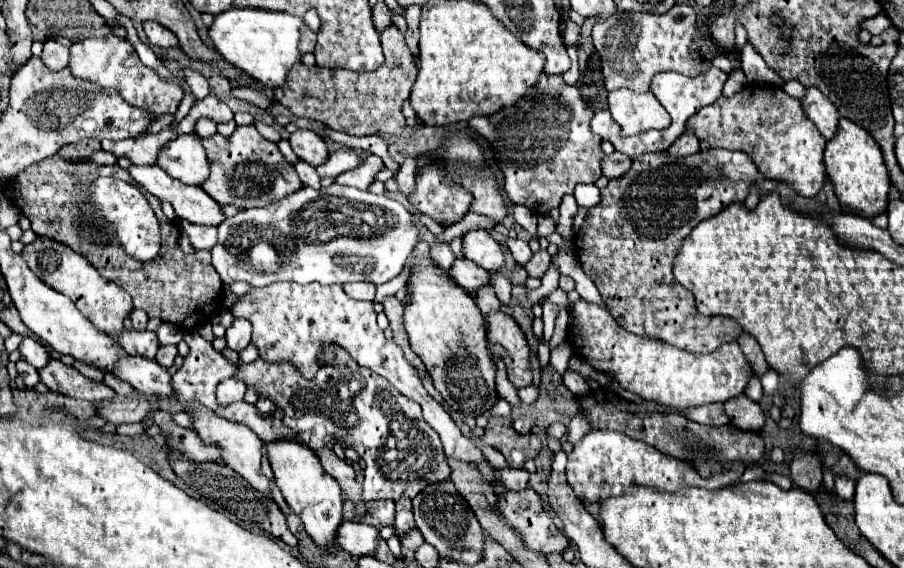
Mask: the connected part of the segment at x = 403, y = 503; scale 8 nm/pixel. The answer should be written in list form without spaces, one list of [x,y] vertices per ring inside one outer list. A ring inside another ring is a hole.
[[[400,498],[396,502],[396,522],[394,522],[394,530],[398,534],[406,534],[414,526],[416,524],[414,524],[414,518],[412,518],[412,504],[410,504],[410,500]]]

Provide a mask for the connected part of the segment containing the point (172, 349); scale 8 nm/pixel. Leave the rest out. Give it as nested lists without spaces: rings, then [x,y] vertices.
[[[160,346],[160,348],[158,348],[158,354],[156,354],[156,360],[158,360],[158,364],[162,364],[164,368],[170,368],[170,366],[174,364],[176,354],[178,354],[176,346]]]

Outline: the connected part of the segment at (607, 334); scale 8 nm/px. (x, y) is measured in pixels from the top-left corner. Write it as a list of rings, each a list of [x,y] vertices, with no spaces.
[[[578,300],[570,306],[568,342],[592,368],[616,376],[624,390],[672,408],[690,410],[712,402],[726,402],[742,394],[754,376],[738,342],[722,344],[712,354],[692,354],[656,338],[634,336],[618,326],[608,310],[586,300]]]

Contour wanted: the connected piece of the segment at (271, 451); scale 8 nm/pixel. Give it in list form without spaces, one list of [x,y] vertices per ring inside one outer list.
[[[274,440],[266,442],[266,456],[274,472],[274,482],[280,488],[286,504],[302,518],[306,532],[312,540],[328,548],[334,544],[336,528],[340,526],[342,518],[342,490],[338,482],[322,468],[320,458],[302,442],[296,440]]]

